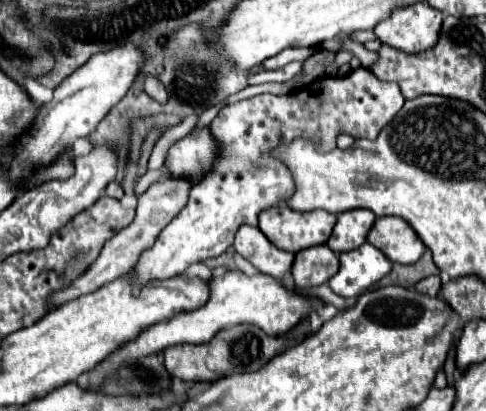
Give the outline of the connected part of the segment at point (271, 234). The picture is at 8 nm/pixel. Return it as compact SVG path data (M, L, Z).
M275 207L265 209L259 215L259 229L275 247L297 253L313 245L323 245L335 227L335 221L337 215L333 213L301 213L289 207Z

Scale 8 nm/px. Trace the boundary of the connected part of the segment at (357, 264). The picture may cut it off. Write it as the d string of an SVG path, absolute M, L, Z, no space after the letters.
M371 243L339 255L339 271L329 279L329 287L341 297L359 297L391 271L391 261Z

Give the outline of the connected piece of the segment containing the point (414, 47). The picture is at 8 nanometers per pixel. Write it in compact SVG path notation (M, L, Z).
M425 1L397 9L387 21L375 25L373 33L389 47L403 53L423 53L439 41L443 13L431 9Z

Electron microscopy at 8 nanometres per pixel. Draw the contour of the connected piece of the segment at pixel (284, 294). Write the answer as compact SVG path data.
M227 271L225 277L211 279L209 287L211 287L211 297L201 309L195 309L189 313L179 313L179 317L173 317L171 321L145 329L135 341L129 341L127 345L117 349L117 353L113 353L103 363L99 363L93 371L89 371L87 373L89 389L99 389L97 385L101 381L115 377L115 371L119 369L119 365L123 365L123 361L129 361L131 357L145 357L147 353L159 353L165 347L177 345L177 343L207 343L207 341L211 341L211 337L215 337L215 333L219 329L227 329L237 323L259 325L267 335L277 337L277 335L287 333L291 327L295 327L299 323L301 317L305 317L313 311L311 299L285 289L281 285L281 281L267 277L263 273L249 277L241 271Z

